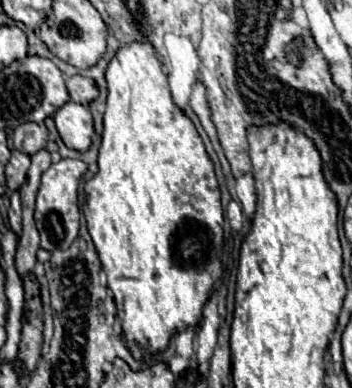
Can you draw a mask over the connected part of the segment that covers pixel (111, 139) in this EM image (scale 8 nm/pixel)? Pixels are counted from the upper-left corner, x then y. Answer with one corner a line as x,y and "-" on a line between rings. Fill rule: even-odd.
135,41
133,45
127,45
117,51
117,55
111,59
107,67
107,87
109,87
109,97
107,97
107,109
105,109
105,129
103,129
103,141
99,149
99,173
85,183
85,193
87,193
87,203
83,205
83,213
87,221
87,228
91,239
97,249
97,255
101,259
103,271
109,281
109,289
113,293
115,305
117,305
117,317
123,325
125,333
131,333
137,341
137,345
147,347
153,355
161,353
167,349
171,337
177,331
183,331
185,327
199,325
203,319
203,307
209,301
213,293
213,285
223,277
223,267
221,267
221,249
223,249
223,207
221,207
221,191
215,179
213,163
203,147
203,141
199,133
195,131
191,119
177,109
177,105
171,99
169,85
167,85
167,75
163,73
163,65
159,63
157,55
153,53
151,45
145,45
145,41

